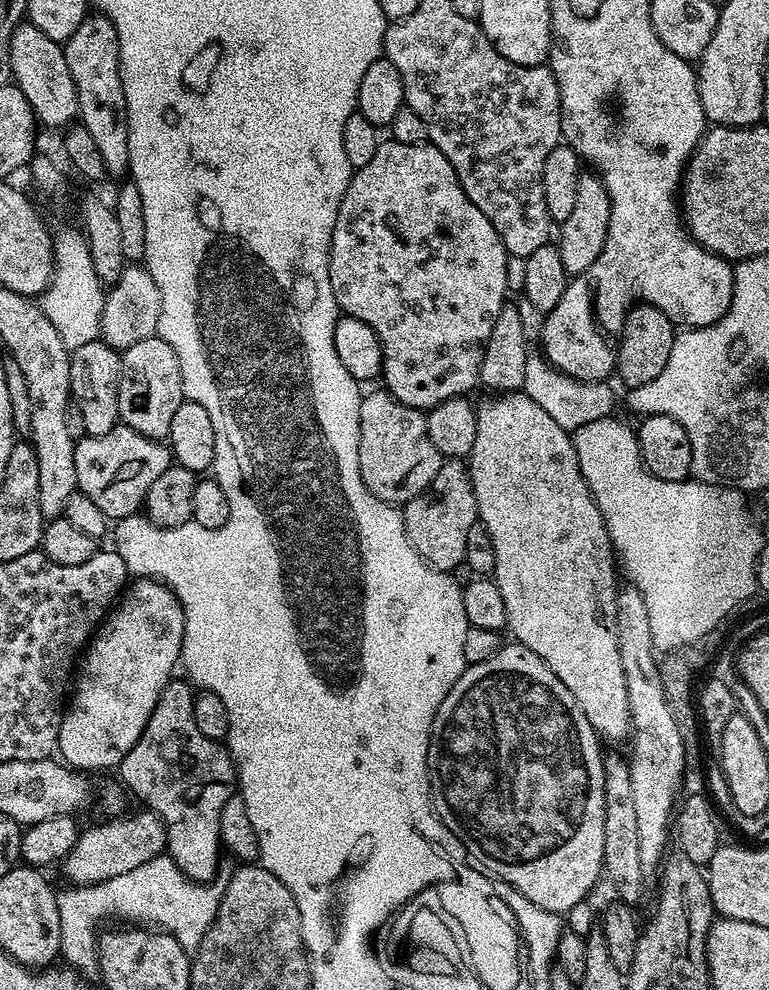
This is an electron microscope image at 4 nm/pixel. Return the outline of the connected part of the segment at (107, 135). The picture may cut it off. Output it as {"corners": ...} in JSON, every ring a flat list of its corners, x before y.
{"corners":[[93,11,85,16,82,26,78,26,78,30,63,41,62,47,66,54,66,66,70,66,70,74,74,74,74,86,78,90,79,123,90,130,102,154,107,175,127,177,130,172,128,107,120,73,120,43,114,22,104,13]]}

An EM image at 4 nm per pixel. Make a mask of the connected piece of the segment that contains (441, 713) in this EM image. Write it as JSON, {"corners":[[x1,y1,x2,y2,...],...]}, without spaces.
{"corners":[[508,642,501,646,494,658,486,658,486,662,478,662,477,664,469,664,464,669,464,673,458,678,458,682,454,682,454,686,446,694,446,698,442,702,442,706,438,706,438,714,432,723,432,740,428,744,428,774,432,782,432,806,436,813,440,815,441,822,448,827,457,839,462,842,462,846,467,850,468,855,472,857,475,863,479,864,485,872,496,877,497,880,505,880,511,888,518,890,518,894,522,894,526,898,530,898,530,902,534,902,534,906,538,906,547,912,555,912,557,914,567,914,570,906,574,906,574,902,582,902,589,895,588,891,596,884,596,879,601,879,604,871,604,855,602,854,602,846,606,838,606,810,604,809,604,758,602,755,601,741,598,739,596,732,590,726,590,722,586,718,586,714,582,714,582,710,578,706,578,702,574,702,574,694,570,694,570,690,566,690,566,686,562,686,562,682,558,682,558,678,554,674,554,670,550,670,550,666,546,666,546,662,542,662,542,658,538,658,538,654,534,654,526,646,515,642]]}

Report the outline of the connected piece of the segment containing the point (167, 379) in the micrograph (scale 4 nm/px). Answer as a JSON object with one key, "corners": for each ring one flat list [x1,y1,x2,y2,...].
{"corners":[[157,335,126,348,121,355,123,362,119,380,118,406,121,423,152,439,165,439,171,419,185,397,181,384,181,367,178,356,170,344]]}

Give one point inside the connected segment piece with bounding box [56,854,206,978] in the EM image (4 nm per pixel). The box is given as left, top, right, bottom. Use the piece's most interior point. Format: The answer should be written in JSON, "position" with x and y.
{"position":[158,894]}

